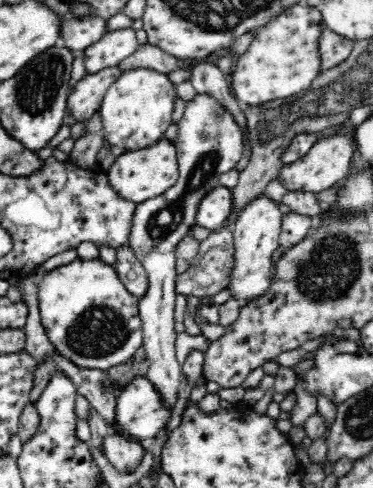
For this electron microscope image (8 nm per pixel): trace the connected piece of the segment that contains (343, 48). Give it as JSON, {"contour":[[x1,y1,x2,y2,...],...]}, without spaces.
{"contour":[[327,28,319,38,317,49,320,52,320,74,339,68,354,49,354,42,332,32]]}

